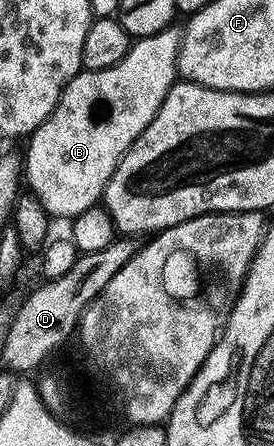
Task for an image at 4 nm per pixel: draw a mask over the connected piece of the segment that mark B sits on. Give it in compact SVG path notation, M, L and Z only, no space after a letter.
M171 27L160 31L151 37L137 38L131 44L127 53L116 62L114 66L102 70L83 70L73 77L66 85L61 98L58 100L57 106L50 115L50 119L46 120L44 124L39 125L36 132L32 133L27 140L28 149L26 157L24 156L24 181L30 184L29 192L38 198L38 202L44 206L46 212L50 214L51 218L58 219L58 217L68 217L68 219L75 219L80 216L82 212L88 211L89 208L97 206L103 200L106 185L110 181L112 174L115 173L116 167L122 162L122 156L126 154L130 144L137 137L142 134L144 127L148 127L148 123L156 115L156 111L162 106L162 101L168 95L171 85L176 80L176 70L178 68L178 48L182 42L181 32L177 28Z

